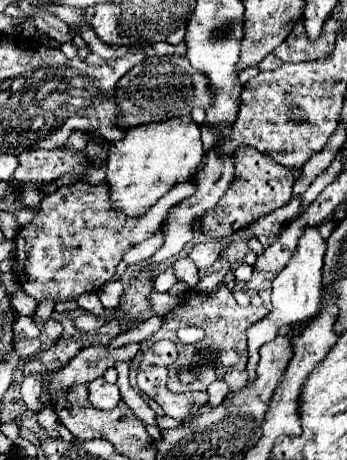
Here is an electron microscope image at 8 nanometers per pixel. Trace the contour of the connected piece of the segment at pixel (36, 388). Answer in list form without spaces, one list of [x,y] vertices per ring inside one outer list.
[[[31,374],[21,382],[21,398],[23,398],[27,410],[33,412],[33,414],[39,414],[45,408],[39,402],[39,398],[41,398],[41,382],[43,382],[41,374]]]

